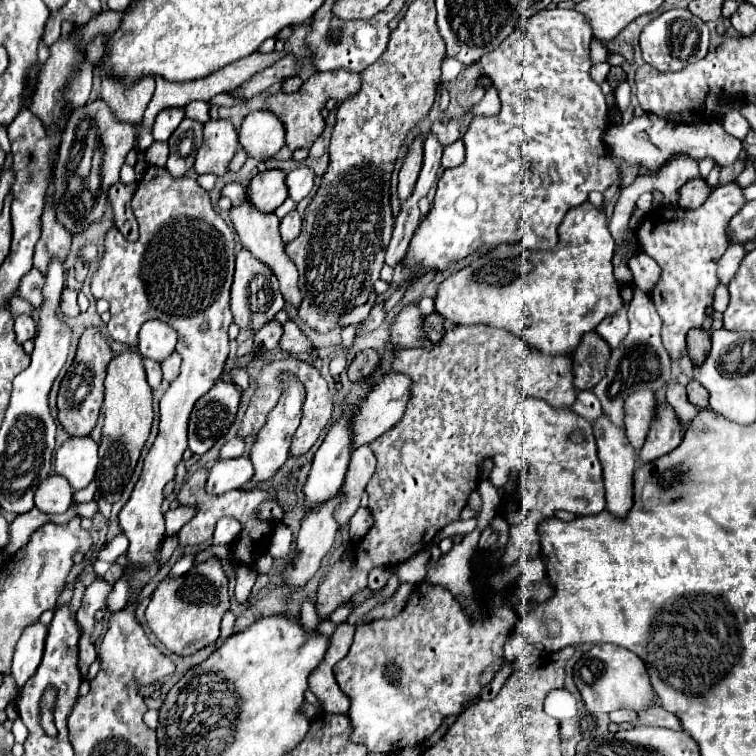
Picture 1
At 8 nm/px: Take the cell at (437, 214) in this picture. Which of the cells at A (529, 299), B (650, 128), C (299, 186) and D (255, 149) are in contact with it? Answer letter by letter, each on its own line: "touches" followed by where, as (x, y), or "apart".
A: touches (537, 249)
B: touches (610, 145)
C: apart
D: apart

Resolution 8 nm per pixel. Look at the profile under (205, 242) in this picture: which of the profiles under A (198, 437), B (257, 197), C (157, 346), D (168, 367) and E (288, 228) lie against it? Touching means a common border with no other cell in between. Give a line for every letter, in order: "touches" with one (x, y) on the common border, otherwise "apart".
A: touches (193, 409)
B: apart
C: touches (160, 321)
D: touches (180, 366)
E: apart

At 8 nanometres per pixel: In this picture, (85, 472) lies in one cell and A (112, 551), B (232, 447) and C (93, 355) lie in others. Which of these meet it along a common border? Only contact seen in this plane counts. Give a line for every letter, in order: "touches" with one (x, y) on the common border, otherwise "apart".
A: apart
B: apart
C: touches (80, 435)

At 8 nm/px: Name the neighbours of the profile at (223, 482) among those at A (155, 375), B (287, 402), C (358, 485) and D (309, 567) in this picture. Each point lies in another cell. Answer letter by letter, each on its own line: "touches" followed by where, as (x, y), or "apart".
A: apart
B: touches (253, 467)
C: apart
D: apart

